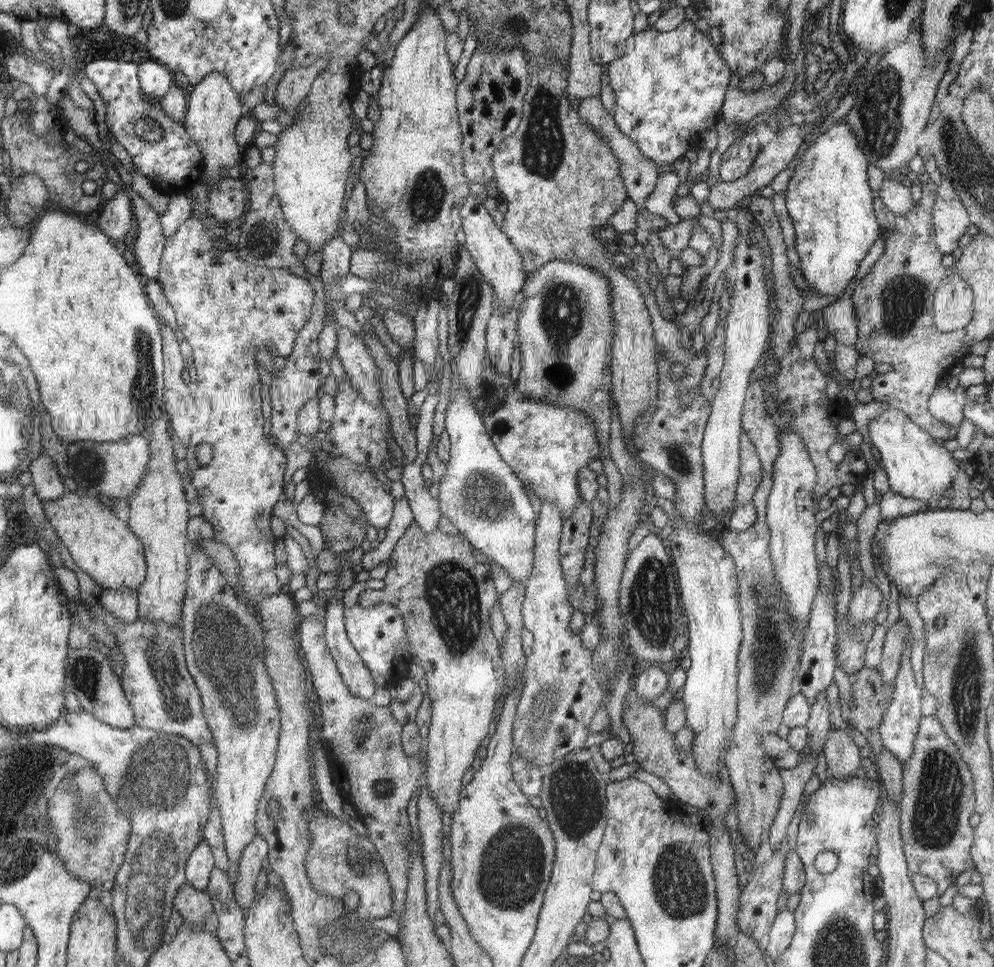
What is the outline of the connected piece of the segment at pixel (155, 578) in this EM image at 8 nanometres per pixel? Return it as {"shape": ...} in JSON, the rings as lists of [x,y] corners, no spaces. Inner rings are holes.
{"shape":[[[164,411],[164,417],[154,421],[149,426],[152,430],[152,438],[150,438],[151,464],[148,464],[148,472],[144,473],[144,480],[140,481],[140,485],[136,487],[136,492],[130,495],[126,502],[130,506],[127,524],[140,537],[140,541],[144,543],[144,550],[147,553],[148,576],[143,584],[137,590],[137,614],[138,617],[146,619],[146,621],[164,621],[164,623],[181,623],[182,617],[182,600],[186,600],[187,578],[188,578],[188,560],[186,556],[186,522],[188,522],[188,502],[184,498],[184,486],[182,486],[182,476],[176,472],[176,456],[174,456],[174,448],[172,448],[172,440],[170,440],[170,418],[168,413]]]}

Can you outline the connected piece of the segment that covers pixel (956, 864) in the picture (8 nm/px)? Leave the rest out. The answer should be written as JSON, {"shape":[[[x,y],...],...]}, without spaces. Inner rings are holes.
{"shape":[[[926,716],[921,719],[920,729],[918,729],[918,734],[916,735],[916,739],[914,739],[912,757],[903,765],[903,790],[900,797],[900,834],[902,834],[903,837],[904,854],[906,854],[907,862],[910,864],[910,874],[923,874],[924,876],[934,879],[934,881],[938,883],[938,895],[941,896],[949,886],[956,884],[958,876],[960,876],[964,870],[970,870],[970,868],[975,866],[973,858],[970,856],[975,837],[975,828],[970,824],[972,816],[975,814],[976,804],[973,792],[973,774],[968,764],[966,764],[962,756],[960,756],[958,746],[952,742],[952,738],[948,736],[948,732],[943,729],[942,723],[934,716]]]}

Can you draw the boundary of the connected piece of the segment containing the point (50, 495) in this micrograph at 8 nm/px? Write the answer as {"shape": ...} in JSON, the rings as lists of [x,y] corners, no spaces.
{"shape":[[[40,453],[32,460],[29,470],[32,483],[36,487],[36,494],[40,497],[42,504],[44,501],[56,500],[66,492],[67,488],[48,453]]]}

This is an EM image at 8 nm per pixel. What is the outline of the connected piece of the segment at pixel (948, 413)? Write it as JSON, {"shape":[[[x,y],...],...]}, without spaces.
{"shape":[[[959,385],[954,390],[940,387],[931,396],[931,413],[942,422],[958,428],[964,418],[963,408],[967,404],[967,399],[966,389],[963,386]]]}

